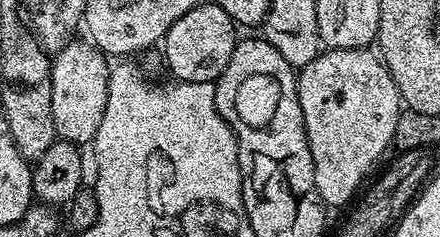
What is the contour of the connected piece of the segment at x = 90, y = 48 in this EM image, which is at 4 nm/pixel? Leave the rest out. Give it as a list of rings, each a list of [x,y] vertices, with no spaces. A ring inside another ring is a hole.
[[[72,40],[52,61],[52,94],[50,111],[54,111],[54,127],[59,140],[77,147],[91,146],[98,135],[102,115],[106,115],[109,58],[87,40]]]

